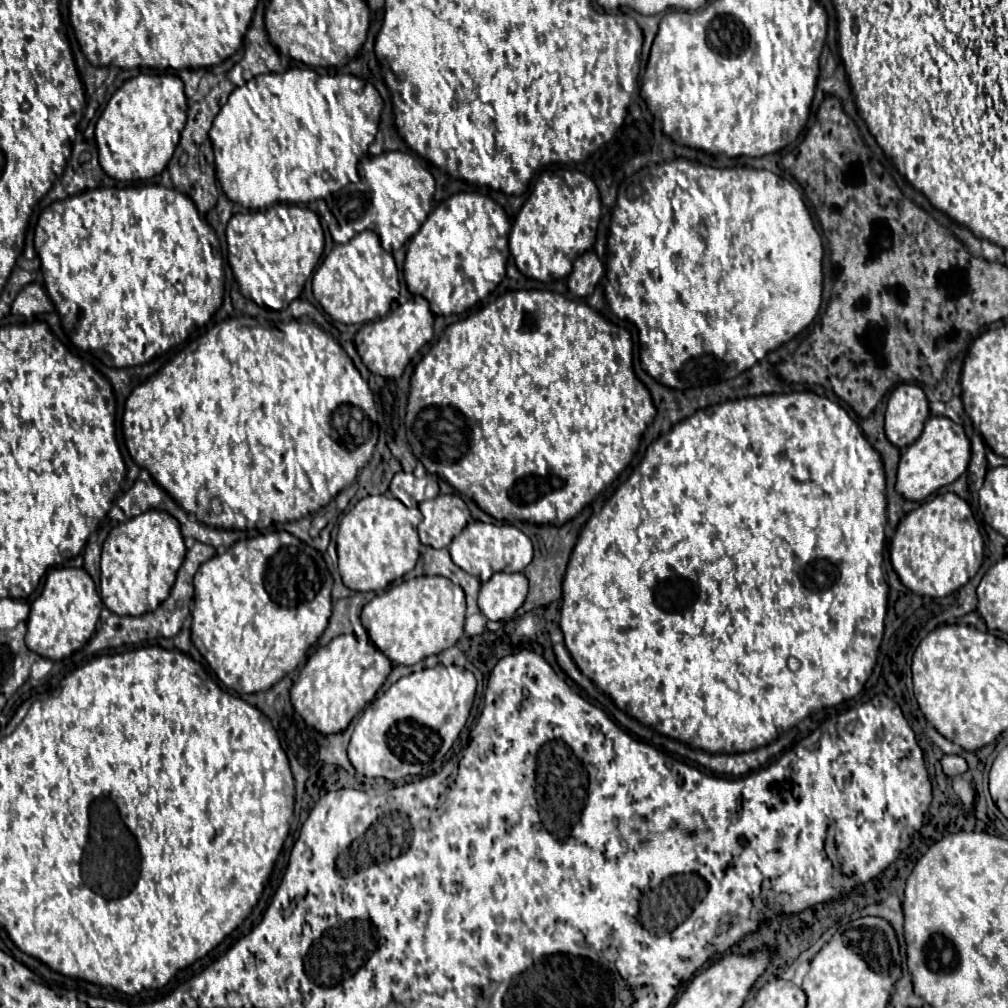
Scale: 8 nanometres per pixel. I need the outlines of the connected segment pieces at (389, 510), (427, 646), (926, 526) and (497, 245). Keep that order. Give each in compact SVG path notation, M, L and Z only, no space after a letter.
M390 491L360 499L338 527L338 568L344 585L352 591L382 591L410 573L420 557L417 526L422 519L418 507L406 507Z
M414 577L390 587L386 593L376 595L362 609L362 625L366 627L374 645L394 665L416 665L418 661L438 655L452 647L464 633L466 599L460 585L446 577Z
M942 493L910 511L890 541L890 561L900 581L916 595L946 597L966 585L982 565L984 541L980 527L964 499Z
M476 193L452 195L428 215L408 243L404 279L410 293L428 299L434 315L454 315L474 307L488 297L506 275L508 235L510 221L504 209L490 197Z

